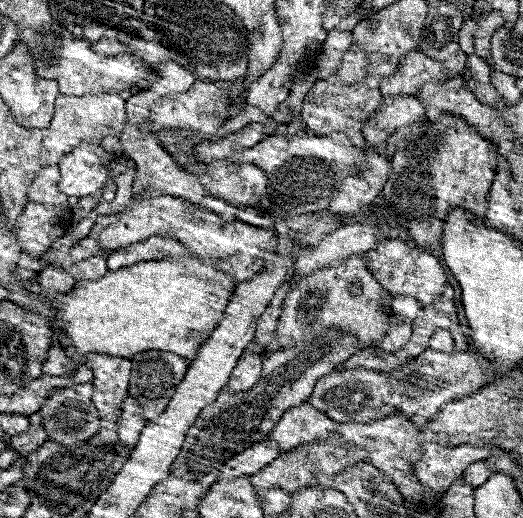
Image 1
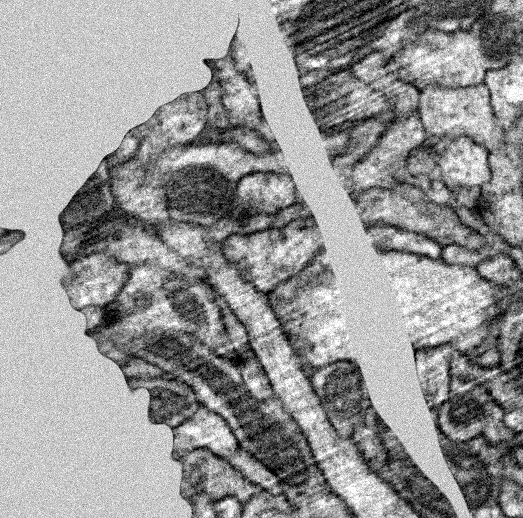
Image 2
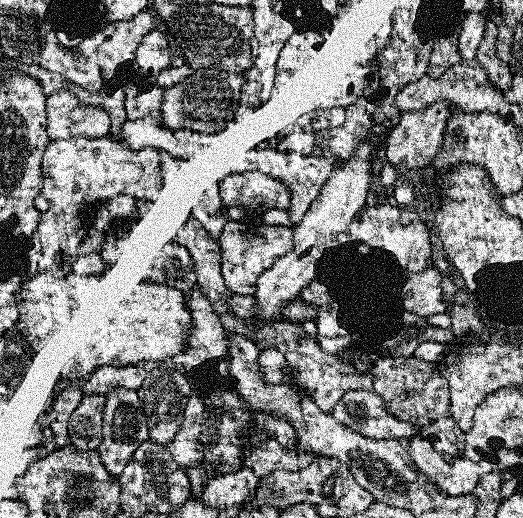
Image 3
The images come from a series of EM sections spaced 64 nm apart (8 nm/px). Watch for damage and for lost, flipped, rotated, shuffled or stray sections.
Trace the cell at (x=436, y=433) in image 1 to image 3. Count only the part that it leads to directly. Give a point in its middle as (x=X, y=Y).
(x=509, y=417)

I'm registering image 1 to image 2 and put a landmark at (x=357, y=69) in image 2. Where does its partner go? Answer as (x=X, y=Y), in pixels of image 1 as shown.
(x=189, y=80)

